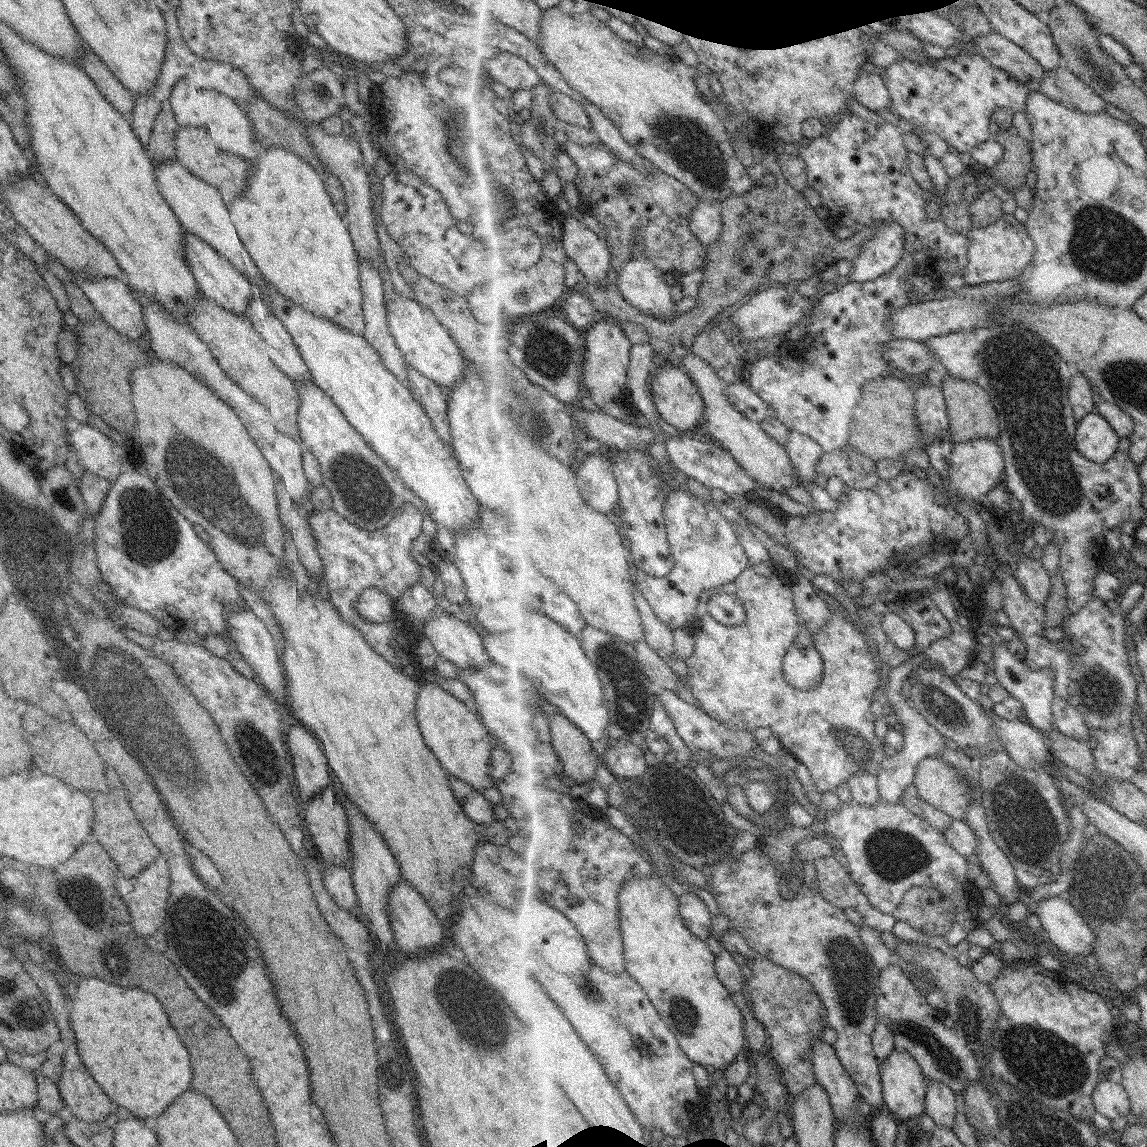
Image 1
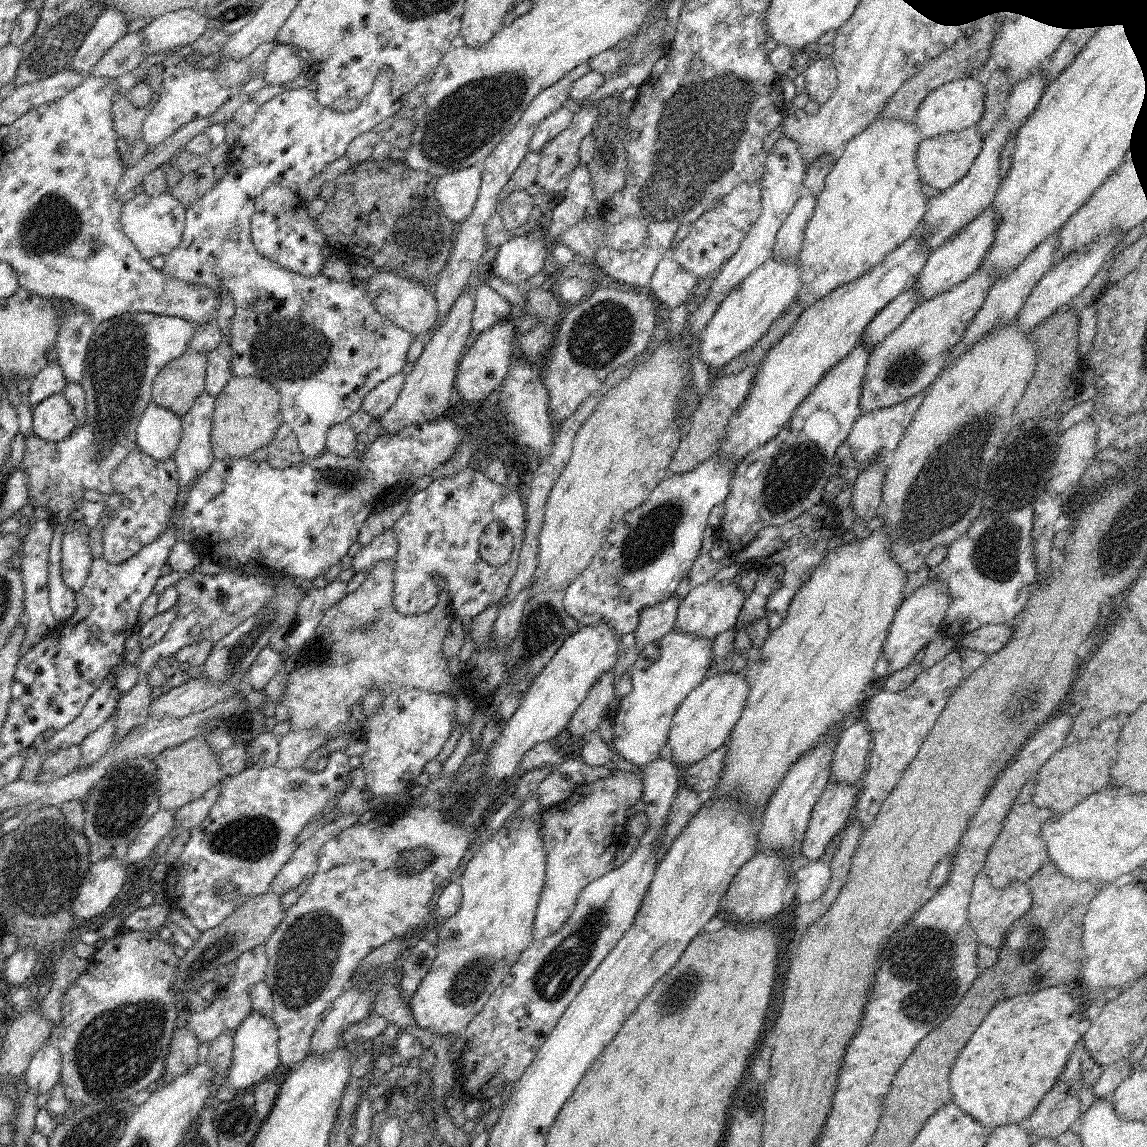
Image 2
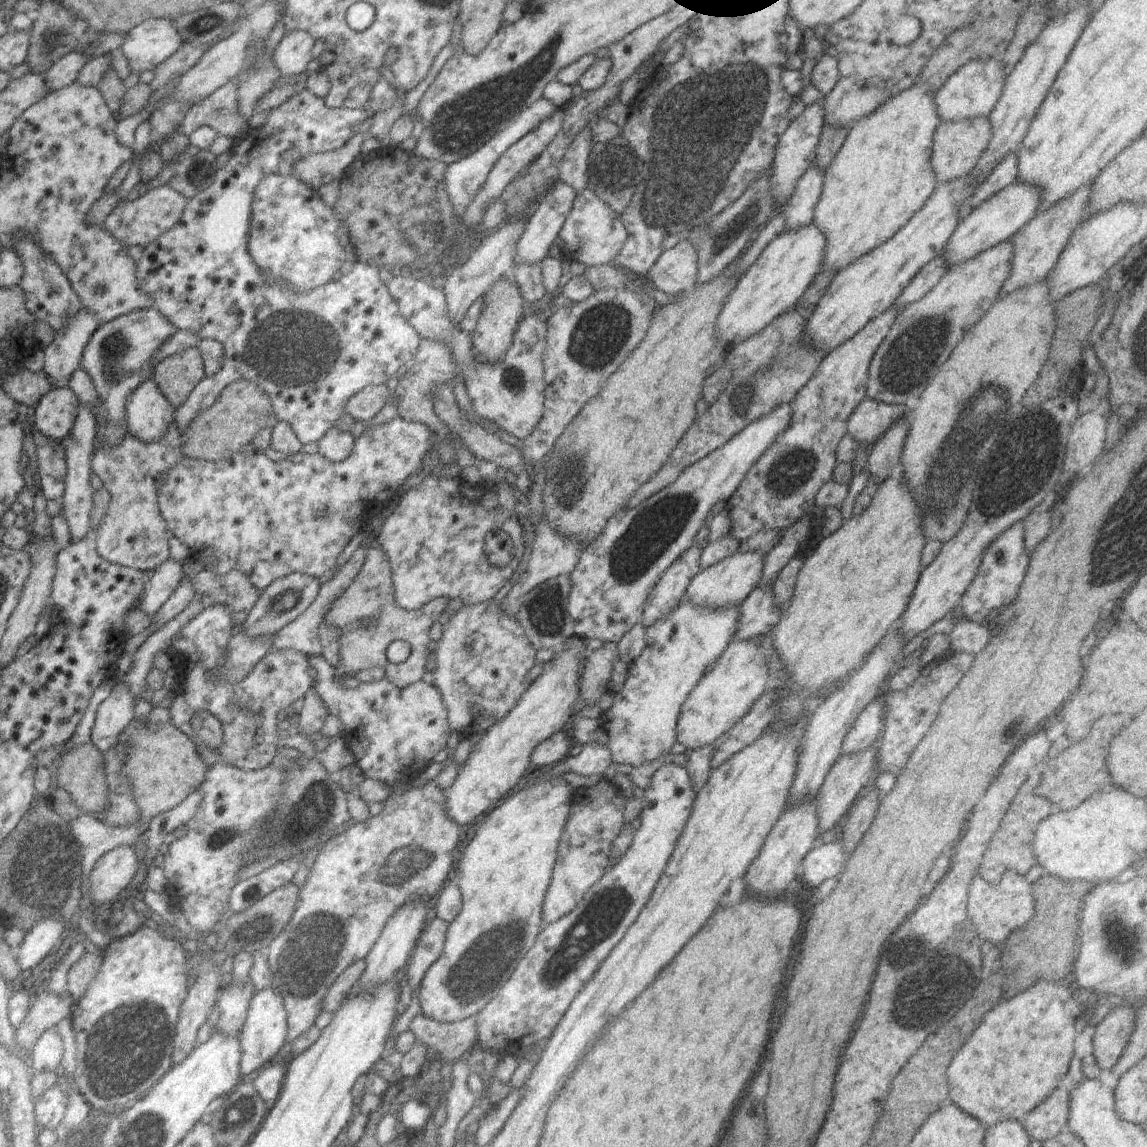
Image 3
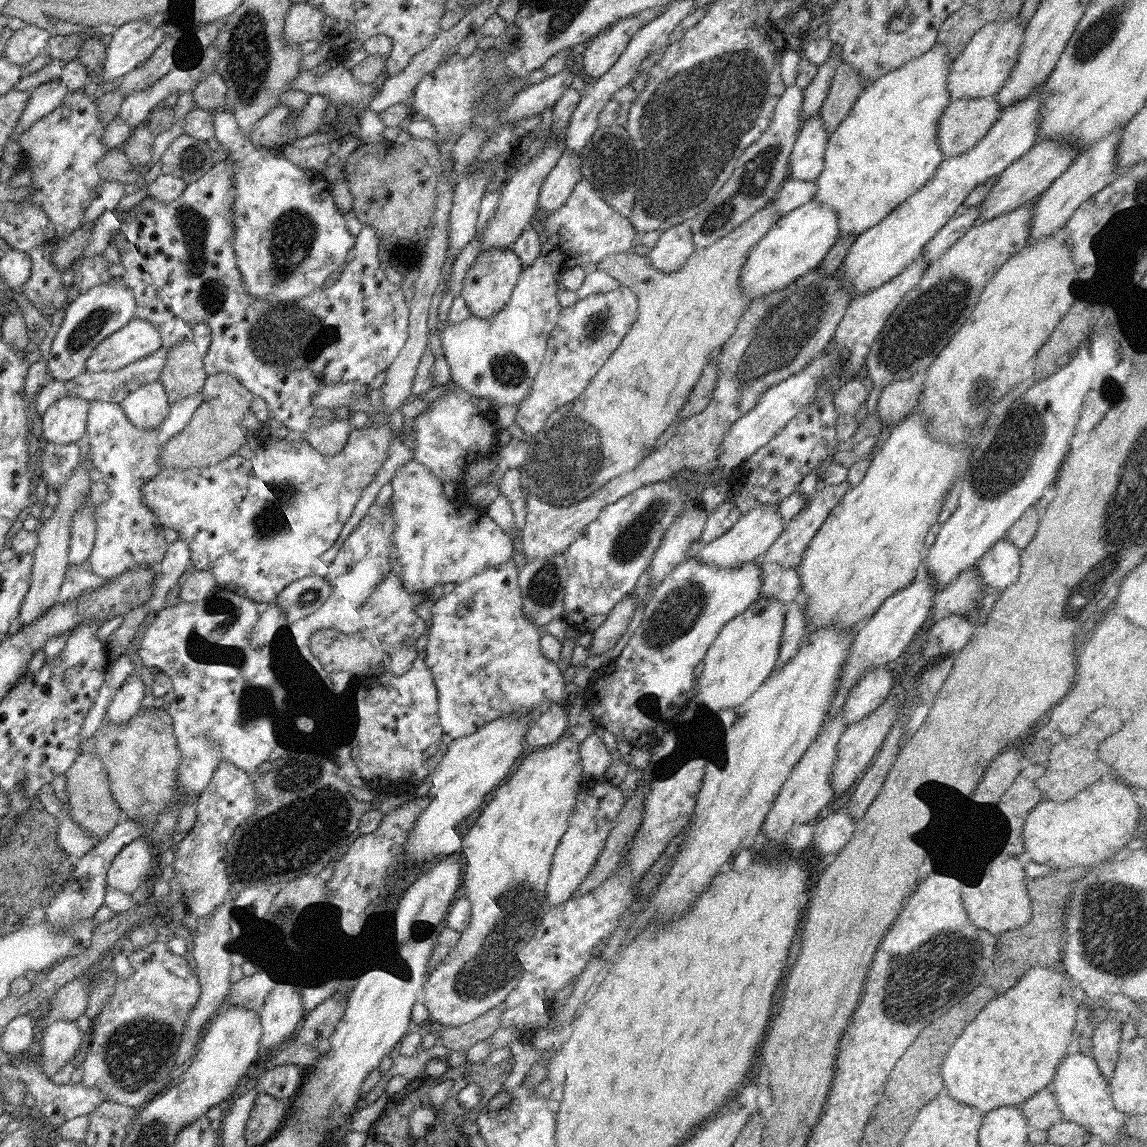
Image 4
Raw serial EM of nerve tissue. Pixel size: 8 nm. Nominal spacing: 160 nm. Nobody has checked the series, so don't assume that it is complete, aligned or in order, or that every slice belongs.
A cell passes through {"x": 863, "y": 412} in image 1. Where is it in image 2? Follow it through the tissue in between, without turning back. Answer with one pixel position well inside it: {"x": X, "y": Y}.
{"x": 248, "y": 412}

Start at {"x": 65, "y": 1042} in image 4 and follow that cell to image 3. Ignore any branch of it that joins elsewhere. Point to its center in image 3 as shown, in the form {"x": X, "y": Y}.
{"x": 47, "y": 1054}

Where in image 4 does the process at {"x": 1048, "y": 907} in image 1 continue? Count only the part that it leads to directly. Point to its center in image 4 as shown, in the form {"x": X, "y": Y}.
{"x": 130, "y": 870}

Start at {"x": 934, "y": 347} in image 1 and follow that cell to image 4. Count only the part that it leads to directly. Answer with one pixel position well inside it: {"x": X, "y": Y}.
{"x": 139, "y": 341}

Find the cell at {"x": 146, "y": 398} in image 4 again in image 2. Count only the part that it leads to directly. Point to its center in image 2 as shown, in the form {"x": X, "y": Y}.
{"x": 158, "y": 434}

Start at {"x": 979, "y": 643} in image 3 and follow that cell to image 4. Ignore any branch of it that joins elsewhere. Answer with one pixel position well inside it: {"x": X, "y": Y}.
{"x": 948, "y": 635}

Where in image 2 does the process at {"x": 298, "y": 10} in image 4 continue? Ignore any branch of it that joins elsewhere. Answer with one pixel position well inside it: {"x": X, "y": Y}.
{"x": 283, "y": 66}

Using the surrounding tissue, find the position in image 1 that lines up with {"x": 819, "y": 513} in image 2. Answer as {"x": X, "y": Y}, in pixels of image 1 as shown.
{"x": 329, "y": 517}

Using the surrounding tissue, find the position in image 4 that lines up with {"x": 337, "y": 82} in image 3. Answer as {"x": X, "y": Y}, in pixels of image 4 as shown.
{"x": 332, "y": 73}

